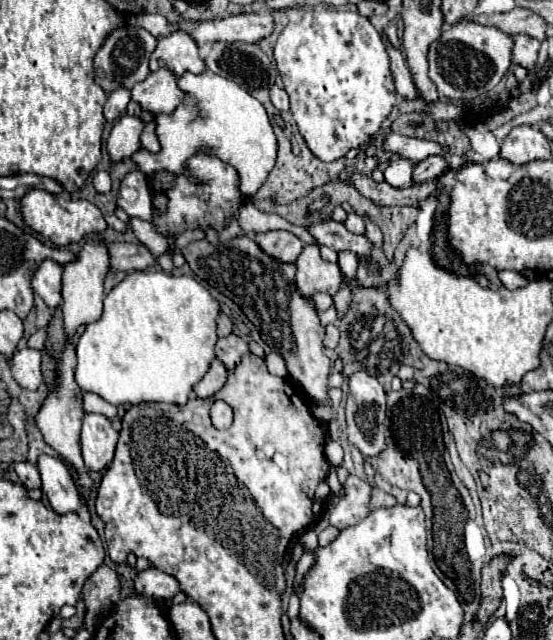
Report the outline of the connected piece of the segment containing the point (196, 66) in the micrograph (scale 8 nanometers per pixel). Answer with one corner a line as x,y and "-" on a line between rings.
174,31
168,37
160,37
154,53
150,55
150,71
166,67
180,77
182,73
202,73
204,61
198,57
198,47
186,31

